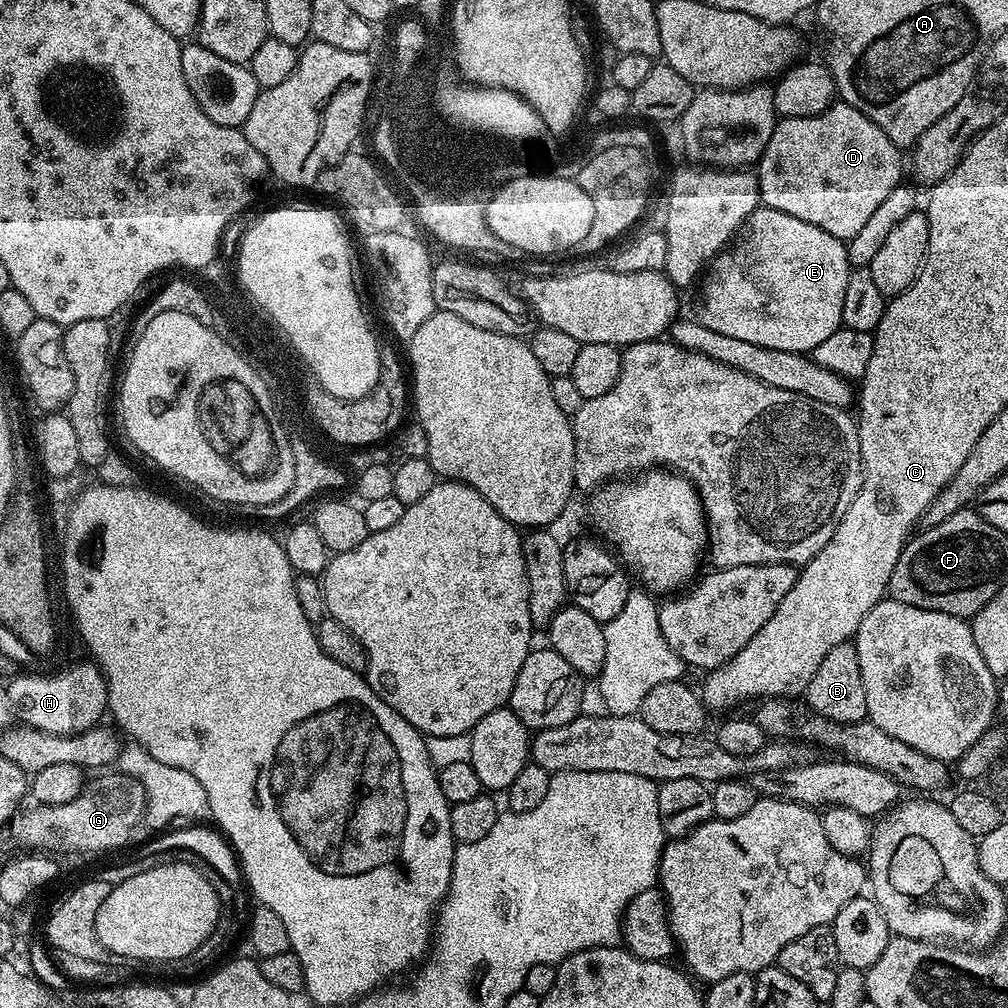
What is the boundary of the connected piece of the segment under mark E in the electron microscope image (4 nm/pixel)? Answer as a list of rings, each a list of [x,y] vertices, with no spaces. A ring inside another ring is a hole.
[[[761,206],[748,219],[735,243],[707,269],[698,319],[710,330],[718,330],[718,334],[742,338],[742,342],[754,342],[754,346],[810,354],[814,346],[842,326],[842,302],[846,299],[849,271],[845,241],[826,234],[826,230],[818,230],[818,226],[810,226],[810,222],[802,222],[802,218]]]

